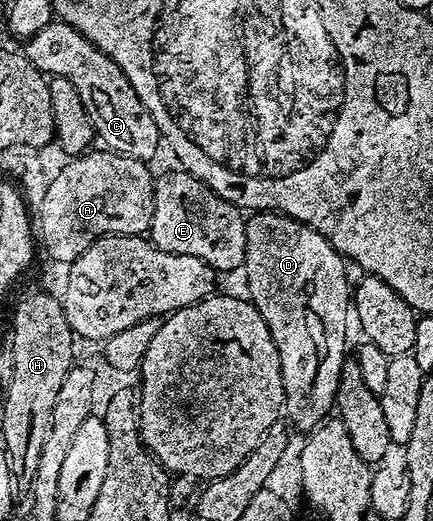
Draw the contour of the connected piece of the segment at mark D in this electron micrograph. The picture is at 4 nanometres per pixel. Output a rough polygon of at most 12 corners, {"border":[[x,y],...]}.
{"border":[[246,222],[249,301],[285,417],[335,409],[352,282],[306,228]]}

